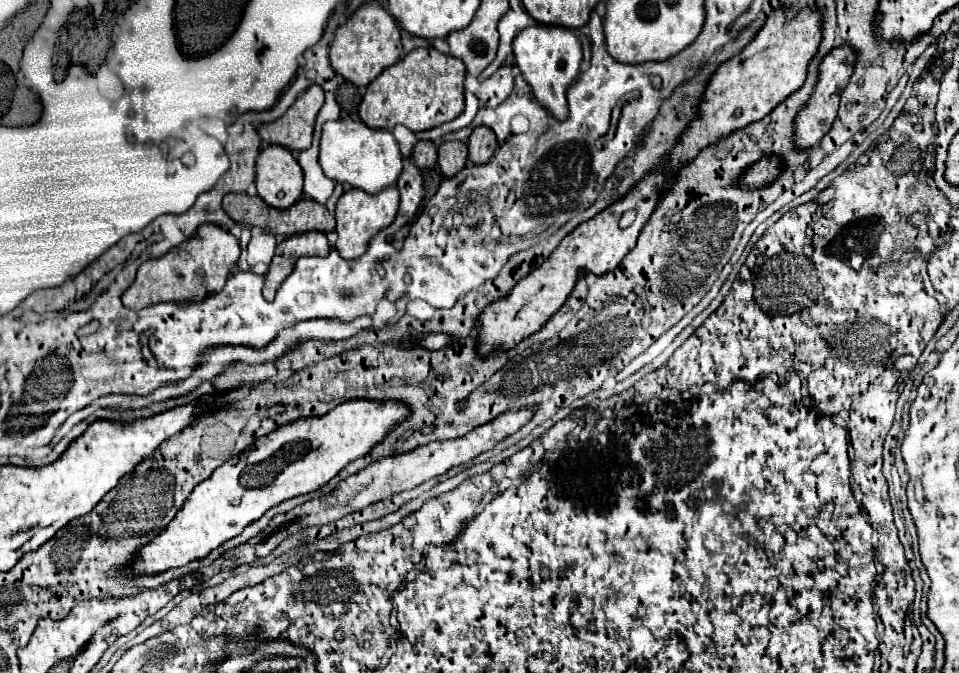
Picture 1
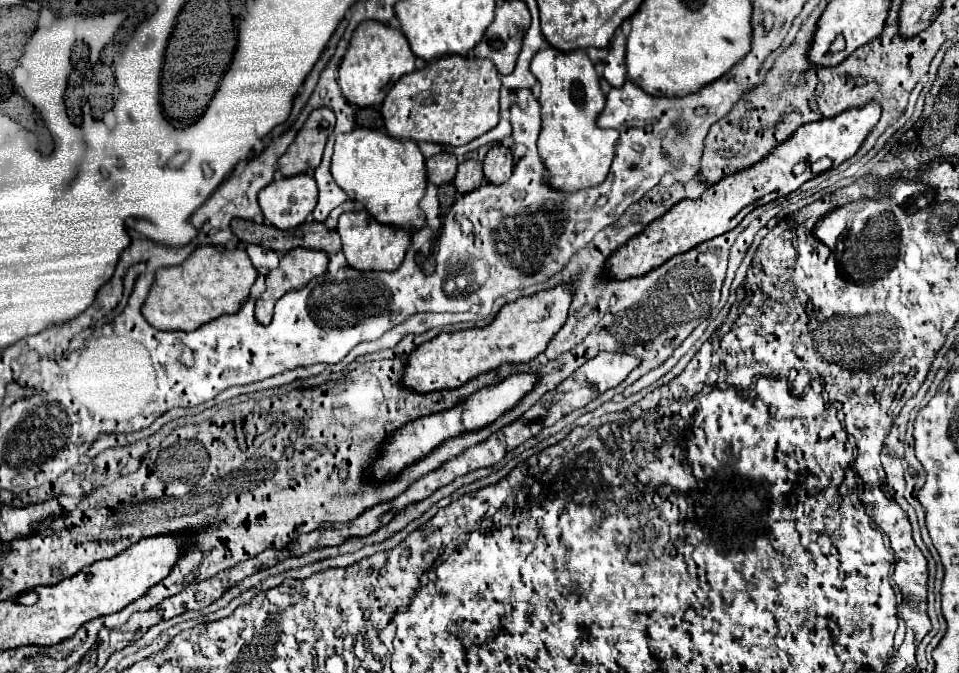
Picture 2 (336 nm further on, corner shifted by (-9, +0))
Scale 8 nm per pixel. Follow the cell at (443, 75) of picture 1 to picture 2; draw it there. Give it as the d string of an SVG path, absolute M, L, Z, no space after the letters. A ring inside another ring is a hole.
M445 57L401 77L387 93L381 115L387 133L395 139L429 141L439 145L465 145L499 123L499 89L501 75L487 59Z

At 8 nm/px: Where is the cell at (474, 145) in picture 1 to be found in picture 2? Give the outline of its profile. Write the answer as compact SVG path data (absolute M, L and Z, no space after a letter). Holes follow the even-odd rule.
M497 145L497 147L489 149L489 153L483 161L483 171L485 171L485 177L489 183L493 183L493 185L505 183L513 173L511 149L505 145Z

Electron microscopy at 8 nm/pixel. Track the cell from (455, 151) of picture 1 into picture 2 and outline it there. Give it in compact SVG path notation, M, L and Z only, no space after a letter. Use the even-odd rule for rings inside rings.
M463 161L463 163L459 165L459 171L457 171L453 183L455 183L455 187L457 187L457 191L459 191L461 195L479 189L479 187L485 183L481 163L479 163L479 161Z

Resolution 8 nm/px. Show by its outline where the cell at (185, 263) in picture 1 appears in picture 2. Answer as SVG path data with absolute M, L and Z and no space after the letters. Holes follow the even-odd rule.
M197 247L177 267L155 271L153 287L145 299L145 319L163 331L195 331L197 327L221 315L233 315L249 299L249 291L257 279L257 269L251 265L243 249L221 253L215 247Z

